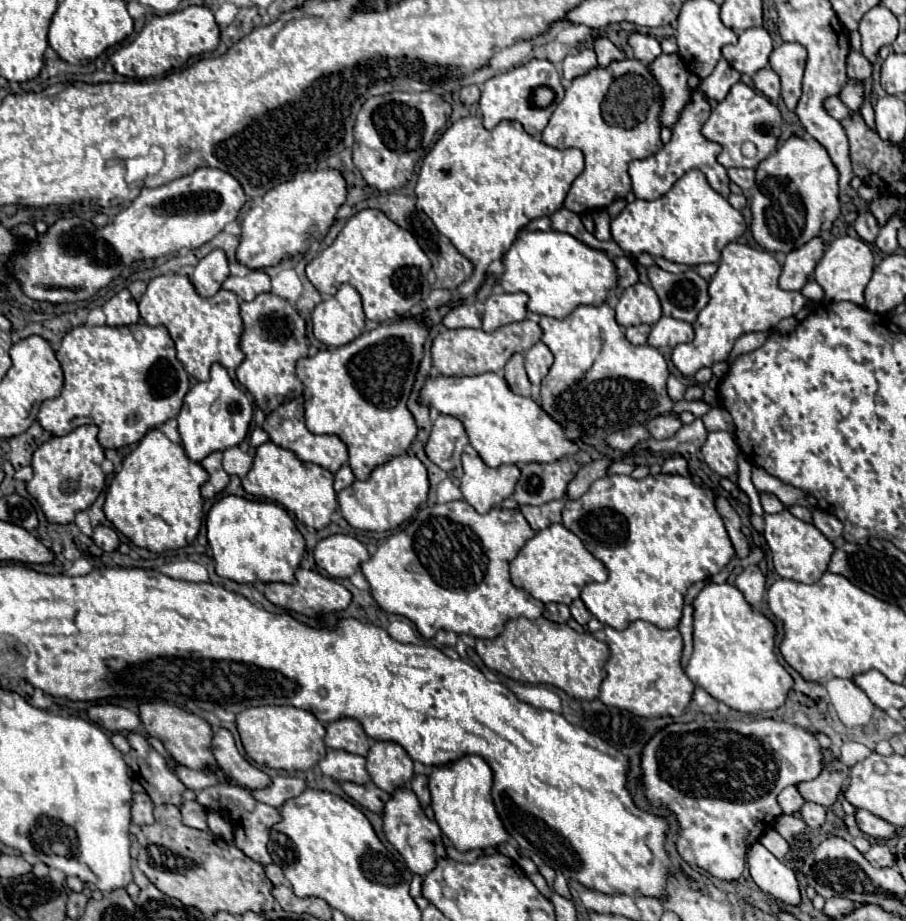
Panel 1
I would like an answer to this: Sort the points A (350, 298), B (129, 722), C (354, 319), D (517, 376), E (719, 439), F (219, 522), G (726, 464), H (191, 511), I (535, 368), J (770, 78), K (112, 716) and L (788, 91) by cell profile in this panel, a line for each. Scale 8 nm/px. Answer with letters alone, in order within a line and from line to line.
A C
B K
D
E G
F
H
I
J
L

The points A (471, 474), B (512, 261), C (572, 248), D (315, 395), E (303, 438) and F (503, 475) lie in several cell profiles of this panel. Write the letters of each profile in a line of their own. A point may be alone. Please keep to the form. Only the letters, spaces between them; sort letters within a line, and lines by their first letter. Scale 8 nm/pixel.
A F
B C
D
E

